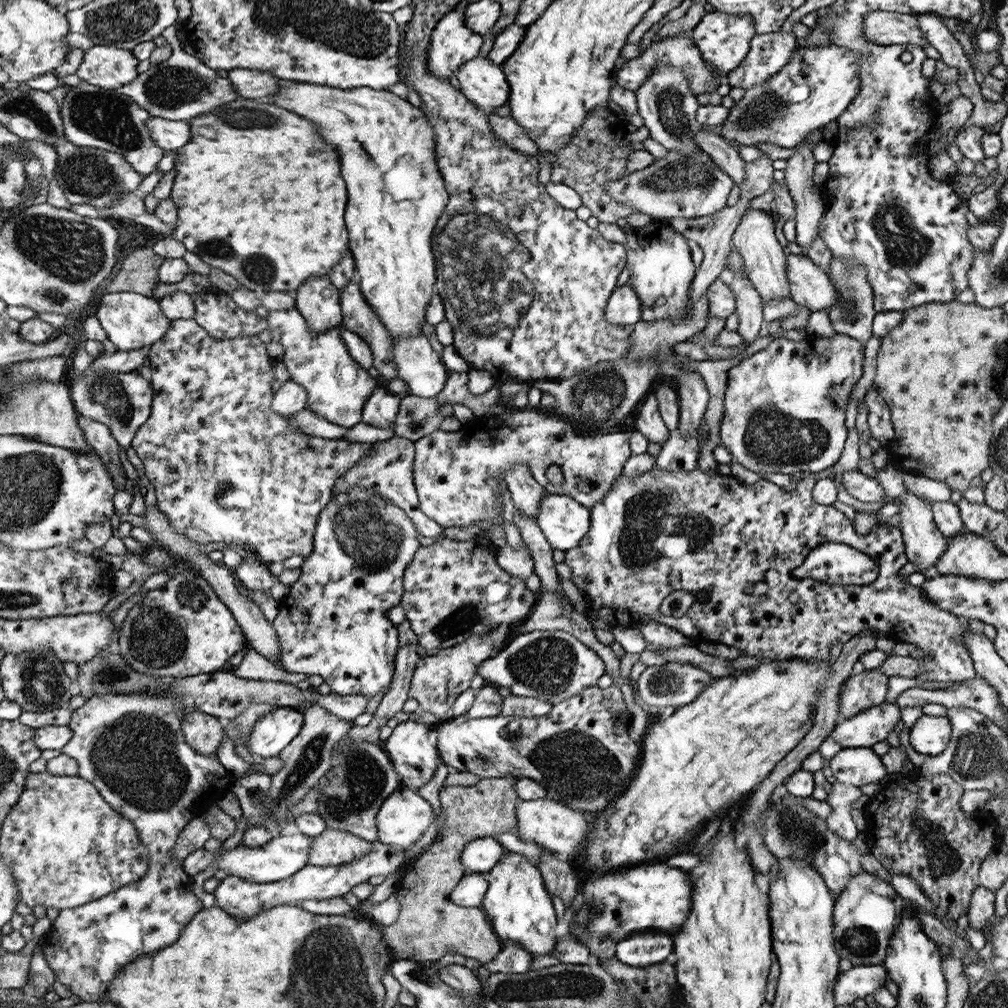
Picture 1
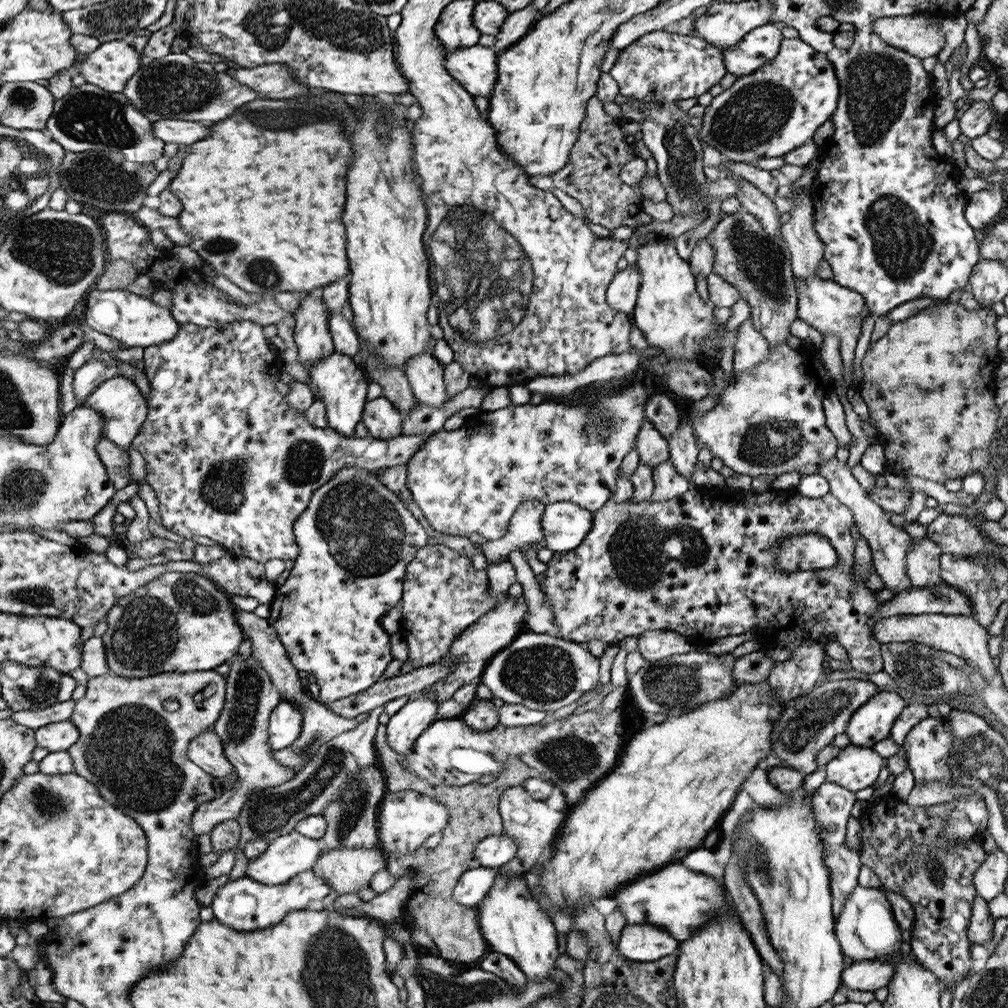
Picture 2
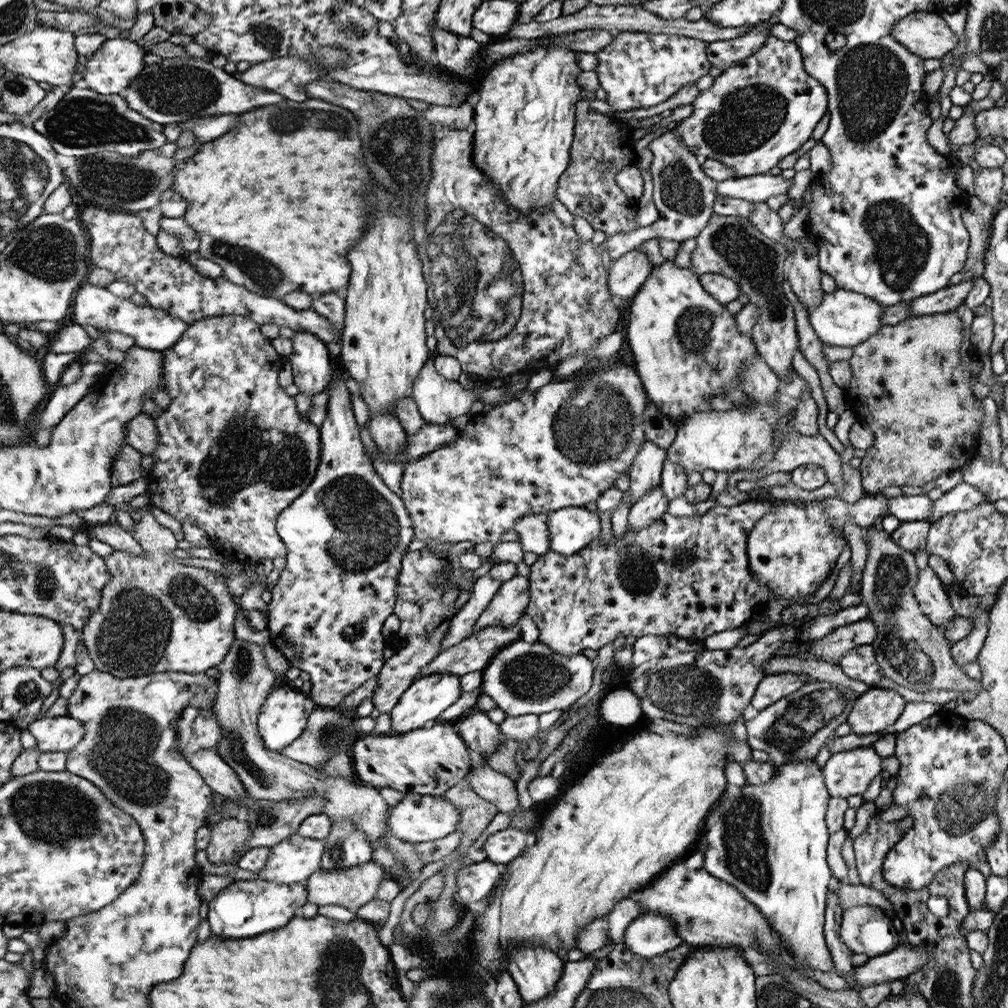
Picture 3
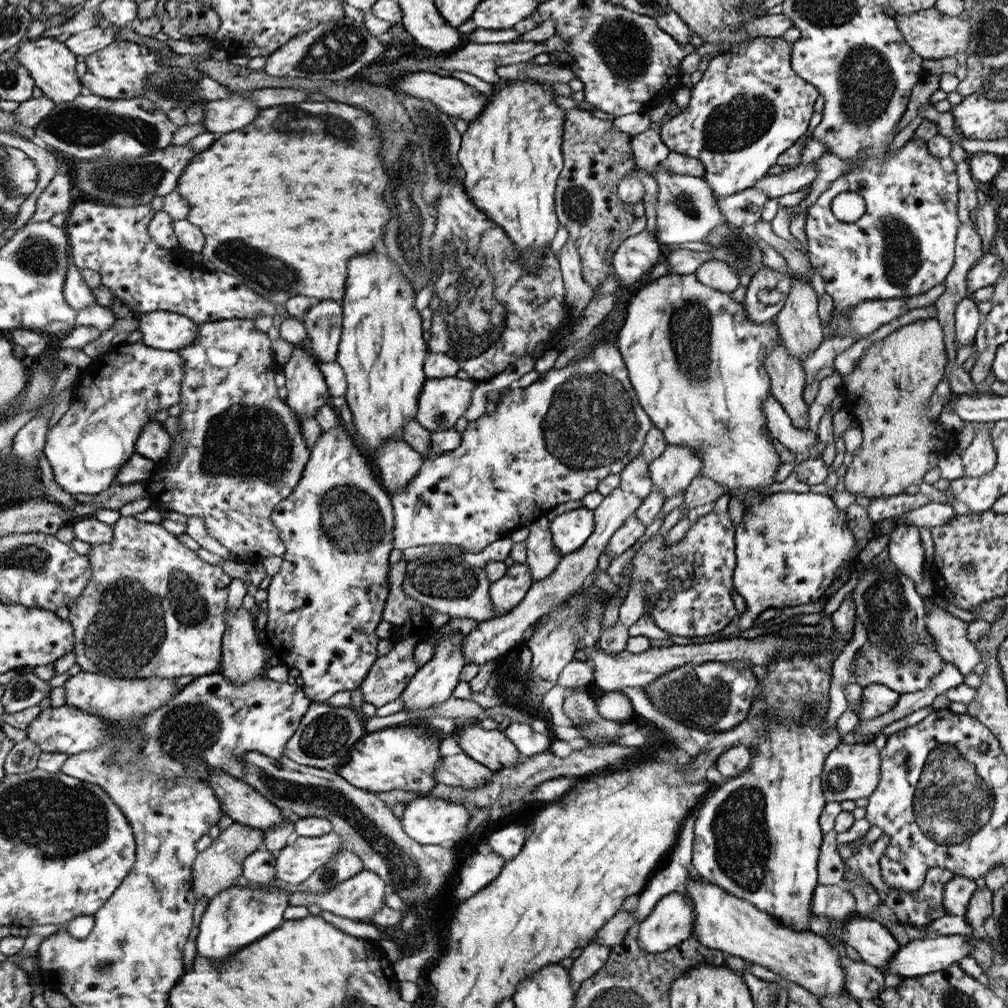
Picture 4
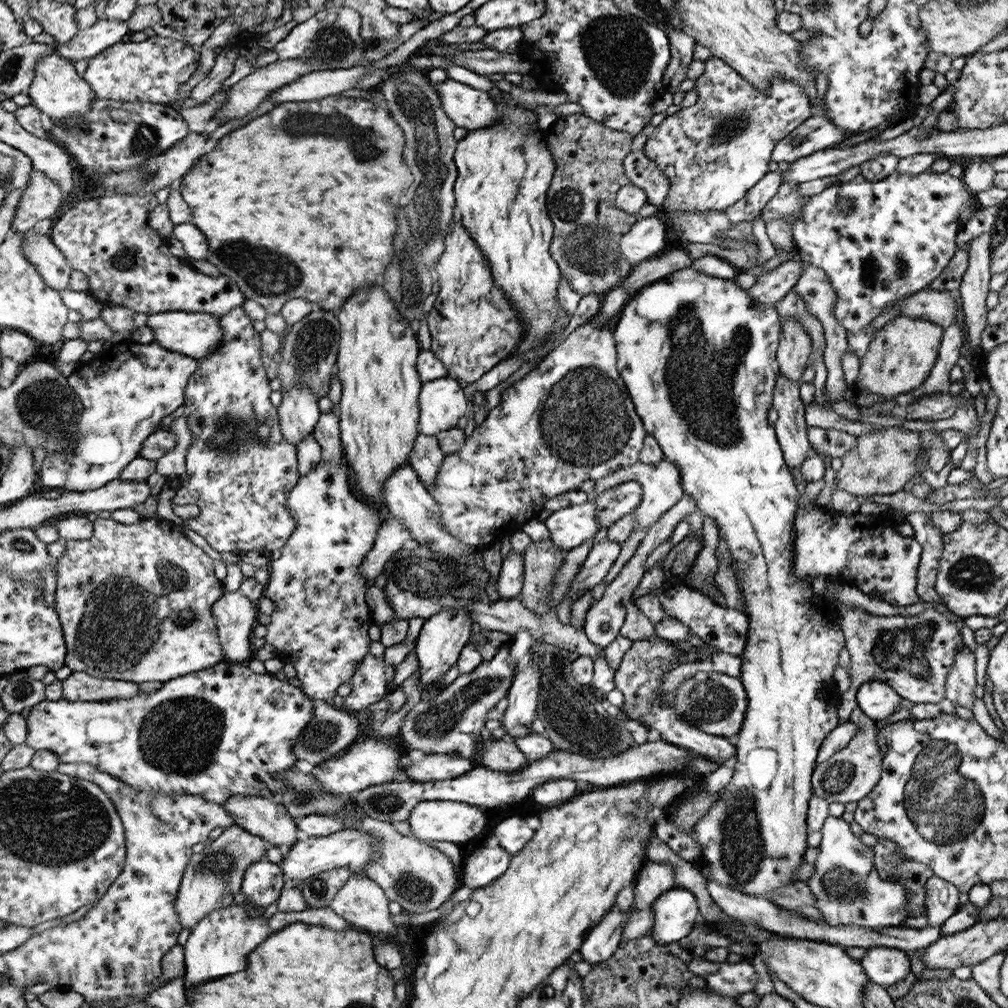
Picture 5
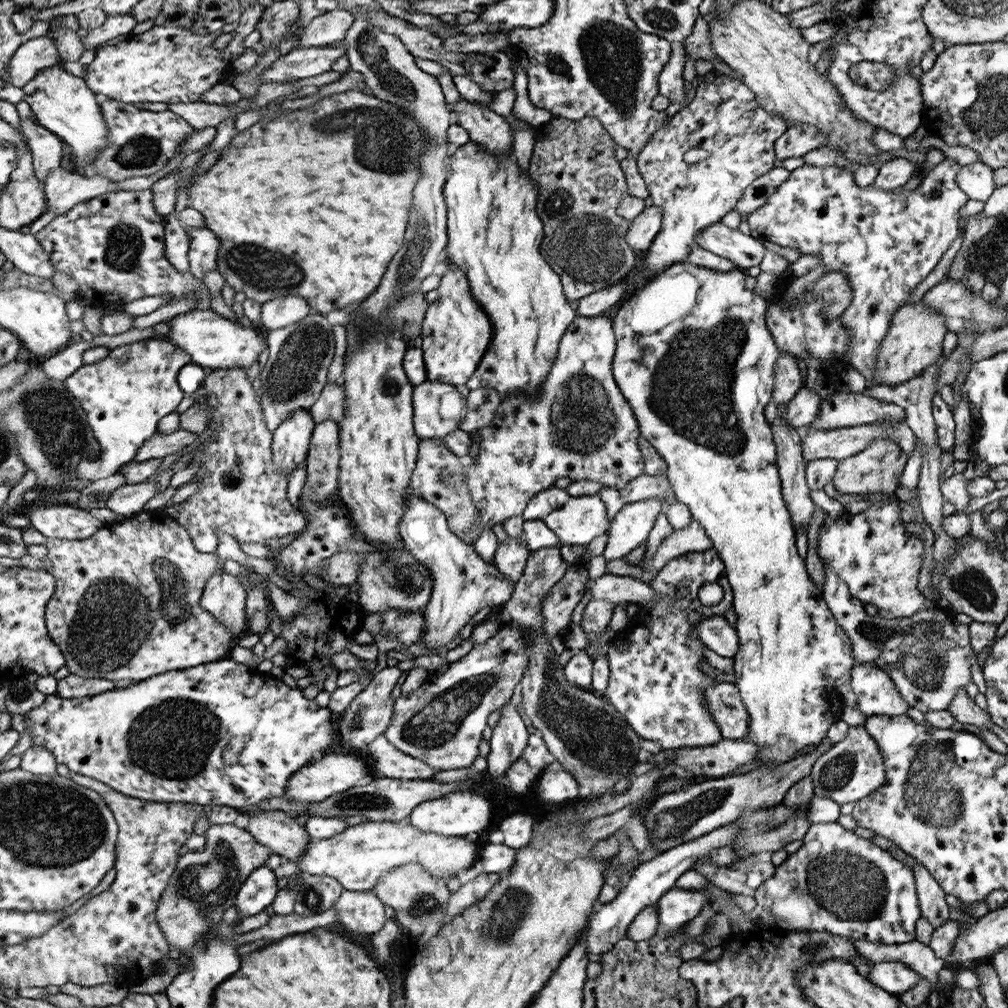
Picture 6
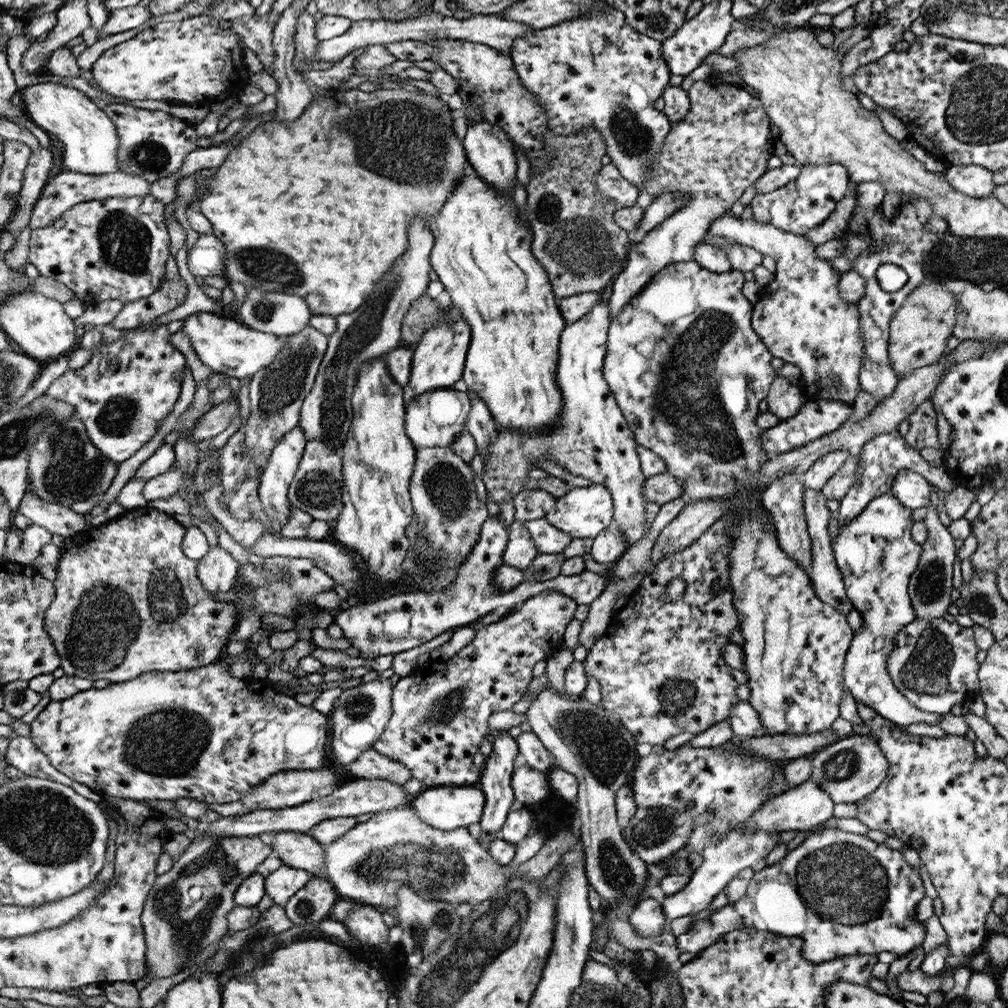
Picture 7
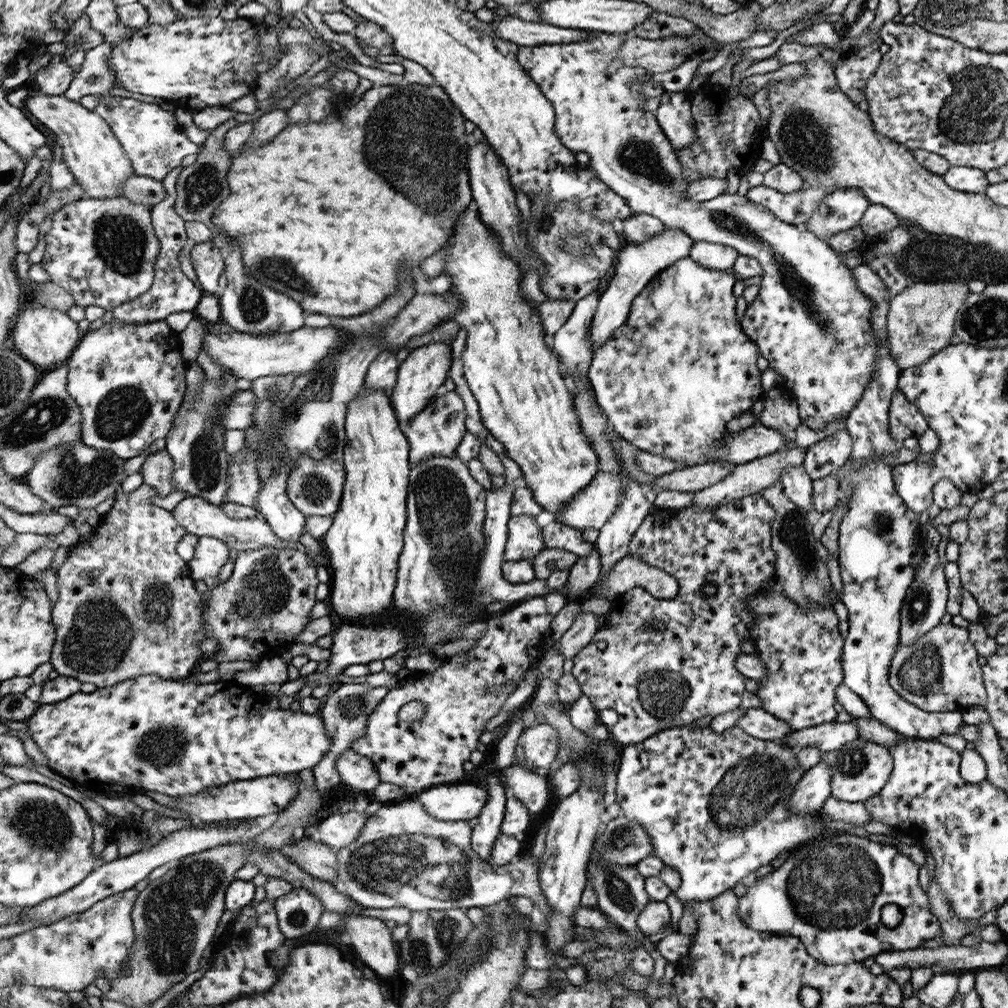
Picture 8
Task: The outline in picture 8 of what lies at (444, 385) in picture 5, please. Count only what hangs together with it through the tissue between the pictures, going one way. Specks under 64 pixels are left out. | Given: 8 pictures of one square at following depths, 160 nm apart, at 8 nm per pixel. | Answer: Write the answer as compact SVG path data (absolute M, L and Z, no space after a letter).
M456 391L435 396L426 408L405 426L405 435L409 439L411 465L416 466L434 456L456 457L458 445L468 432L465 426L466 418L464 401Z

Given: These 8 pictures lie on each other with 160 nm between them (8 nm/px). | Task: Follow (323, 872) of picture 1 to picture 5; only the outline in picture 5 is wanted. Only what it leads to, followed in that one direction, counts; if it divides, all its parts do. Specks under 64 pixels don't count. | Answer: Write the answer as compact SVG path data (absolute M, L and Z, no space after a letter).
M246 902L219 908L203 918L190 931L183 945L185 958L184 982L186 991L202 985L206 980L226 976L230 972L240 972L246 968L246 956L269 937L268 919L253 913Z

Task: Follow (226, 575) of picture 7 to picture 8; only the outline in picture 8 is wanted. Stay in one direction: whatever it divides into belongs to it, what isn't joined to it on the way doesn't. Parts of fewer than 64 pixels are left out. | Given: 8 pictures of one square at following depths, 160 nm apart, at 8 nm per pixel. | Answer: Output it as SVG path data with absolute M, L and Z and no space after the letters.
M201 536L197 543L197 552L189 563L191 577L208 583L216 581L218 572L228 563L229 547L211 536Z

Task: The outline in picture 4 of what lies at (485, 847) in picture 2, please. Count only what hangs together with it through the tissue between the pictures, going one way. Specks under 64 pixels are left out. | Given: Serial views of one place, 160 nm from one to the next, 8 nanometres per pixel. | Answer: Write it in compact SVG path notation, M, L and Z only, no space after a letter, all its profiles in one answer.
M511 823L508 826L506 824L497 826L486 842L492 851L497 852L507 861L521 852L527 840L525 826L522 828Z

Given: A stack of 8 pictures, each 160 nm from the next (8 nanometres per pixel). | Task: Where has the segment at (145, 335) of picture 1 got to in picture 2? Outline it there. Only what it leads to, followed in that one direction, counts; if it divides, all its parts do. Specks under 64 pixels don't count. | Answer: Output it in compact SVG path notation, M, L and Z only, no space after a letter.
M92 290L89 297L86 298L85 314L88 326L115 338L124 349L133 346L142 346L145 349L152 345L161 345L164 342L172 341L180 332L181 324L173 317L172 310L160 306L150 297L132 294L127 290Z

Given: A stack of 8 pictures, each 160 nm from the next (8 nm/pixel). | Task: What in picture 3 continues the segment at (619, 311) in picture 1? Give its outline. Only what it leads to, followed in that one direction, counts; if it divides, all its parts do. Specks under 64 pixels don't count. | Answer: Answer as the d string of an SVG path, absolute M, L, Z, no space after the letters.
M640 248L623 254L608 267L610 294L623 299L633 298L654 267L651 259Z

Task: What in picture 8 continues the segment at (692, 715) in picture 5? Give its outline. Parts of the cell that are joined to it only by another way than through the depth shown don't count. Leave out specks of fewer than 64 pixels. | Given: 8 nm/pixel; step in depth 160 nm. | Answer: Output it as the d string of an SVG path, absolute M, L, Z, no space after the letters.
M760 707L740 709L739 711L742 713L736 725L741 726L754 738L780 742L794 731L789 723L779 719L777 715L771 715L769 711Z

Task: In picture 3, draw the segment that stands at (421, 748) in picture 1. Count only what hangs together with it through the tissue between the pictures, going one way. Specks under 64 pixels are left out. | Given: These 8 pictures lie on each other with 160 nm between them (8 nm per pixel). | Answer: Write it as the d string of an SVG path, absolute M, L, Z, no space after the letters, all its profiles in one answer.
M440 673L439 675L419 676L403 694L396 708L389 712L391 714L389 734L404 734L424 727L422 726L424 722L436 720L444 710L458 700L461 693L461 678L458 675Z

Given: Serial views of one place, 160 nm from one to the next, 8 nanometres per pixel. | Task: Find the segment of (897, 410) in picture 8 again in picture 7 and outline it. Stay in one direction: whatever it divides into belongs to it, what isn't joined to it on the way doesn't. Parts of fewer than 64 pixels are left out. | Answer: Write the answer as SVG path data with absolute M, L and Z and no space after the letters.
M930 400L923 402L916 410L898 424L897 431L905 438L905 442L918 452L921 448L938 448L938 429L936 428L936 420L938 420L937 412Z

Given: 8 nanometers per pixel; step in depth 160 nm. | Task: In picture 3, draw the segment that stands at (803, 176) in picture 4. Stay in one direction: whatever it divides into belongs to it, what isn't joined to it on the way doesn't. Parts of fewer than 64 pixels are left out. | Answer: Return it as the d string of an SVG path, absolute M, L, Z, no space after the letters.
M756 174L742 178L734 176L717 183L717 194L720 197L747 200L749 203L765 202L770 196L786 194L792 182L792 179L786 179L780 174Z

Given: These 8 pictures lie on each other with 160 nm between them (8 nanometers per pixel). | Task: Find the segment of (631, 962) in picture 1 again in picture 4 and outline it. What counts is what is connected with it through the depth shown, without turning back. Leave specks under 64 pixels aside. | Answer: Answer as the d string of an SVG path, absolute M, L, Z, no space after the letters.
M678 889L666 896L663 896L652 909L652 912L638 924L638 942L644 950L650 952L664 952L672 946L678 946L682 941L690 938L693 934L693 924L696 920L693 899L691 899L684 889Z

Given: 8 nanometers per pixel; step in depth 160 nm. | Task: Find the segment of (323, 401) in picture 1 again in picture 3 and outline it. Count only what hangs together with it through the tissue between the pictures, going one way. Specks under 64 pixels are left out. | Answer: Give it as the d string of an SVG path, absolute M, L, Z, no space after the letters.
M338 364L334 368L332 379L327 388L329 403L328 414L324 422L320 426L322 434L322 457L320 457L320 465L317 468L316 477L312 485L306 488L306 492L302 492L302 496L292 504L289 509L282 512L277 520L278 535L285 541L289 552L286 558L286 568L280 571L276 586L269 590L271 592L271 601L268 606L268 625L266 636L271 640L272 646L275 646L290 663L304 672L310 674L310 698L314 699L323 707L339 709L341 700L348 696L356 688L360 688L368 678L376 676L378 670L382 670L384 662L384 636L382 636L382 624L384 620L392 614L392 606L397 602L397 588L399 585L398 572L401 572L405 554L408 553L409 544L414 540L417 532L413 530L413 516L406 512L406 504L400 496L396 496L394 492L390 492L386 488L386 484L382 482L382 478L374 472L370 458L364 454L364 446L358 438L358 426L352 414L352 406L350 406L350 394L348 394L345 378L348 374L345 369Z

